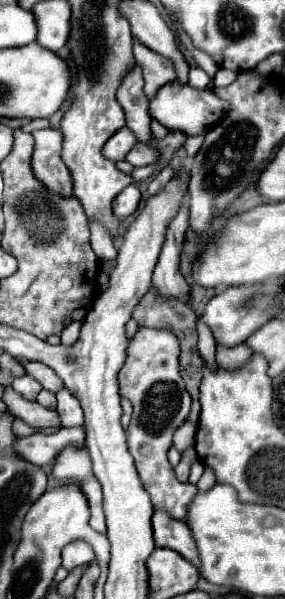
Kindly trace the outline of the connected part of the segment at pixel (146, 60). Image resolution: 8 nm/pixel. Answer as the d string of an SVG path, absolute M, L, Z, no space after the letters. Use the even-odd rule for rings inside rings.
M135 40L135 44L133 44L133 54L135 54L135 60L139 62L139 66L143 68L147 98L153 98L161 86L177 80L171 60L149 50L139 40Z

